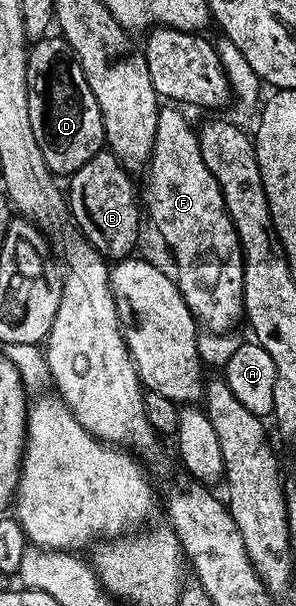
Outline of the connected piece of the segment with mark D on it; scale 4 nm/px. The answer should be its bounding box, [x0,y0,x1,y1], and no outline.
[27,35,105,175]

